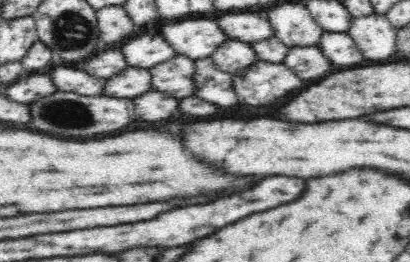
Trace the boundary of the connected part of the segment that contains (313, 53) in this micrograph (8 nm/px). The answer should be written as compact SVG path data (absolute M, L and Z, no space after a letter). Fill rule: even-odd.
M292 47L284 65L288 65L300 79L318 79L332 71L332 63L318 47Z

